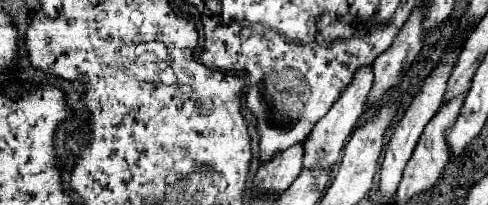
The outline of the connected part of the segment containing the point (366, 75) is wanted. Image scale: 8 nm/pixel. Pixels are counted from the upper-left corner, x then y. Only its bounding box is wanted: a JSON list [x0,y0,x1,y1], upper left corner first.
[304,67,372,169]

